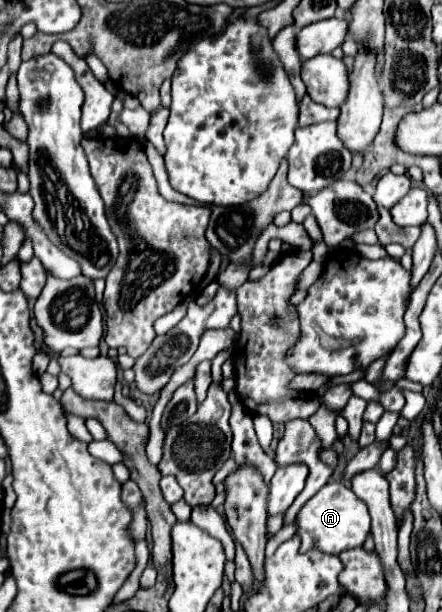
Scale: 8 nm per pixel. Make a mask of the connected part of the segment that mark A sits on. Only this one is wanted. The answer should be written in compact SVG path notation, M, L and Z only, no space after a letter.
M329 482L311 500L307 500L301 512L297 514L297 524L299 524L297 534L301 536L303 542L301 552L315 546L325 554L341 554L343 550L363 546L371 532L371 518L367 512L367 504L359 500L351 492L351 488L347 488L343 482Z

